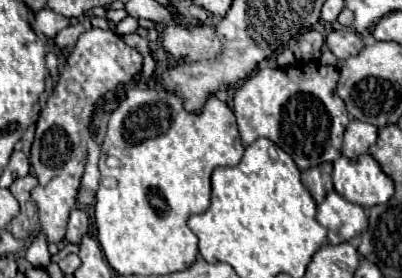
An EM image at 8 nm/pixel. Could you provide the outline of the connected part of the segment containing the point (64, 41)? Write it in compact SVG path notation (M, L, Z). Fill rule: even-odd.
M98 17L84 19L84 21L80 21L78 25L70 25L70 27L62 29L62 31L56 35L56 45L62 47L62 49L64 49L64 47L70 47L70 45L80 37L80 33L84 33L84 31L88 31L88 29L94 29L94 27L110 29L110 25L108 25L106 19L98 19Z

